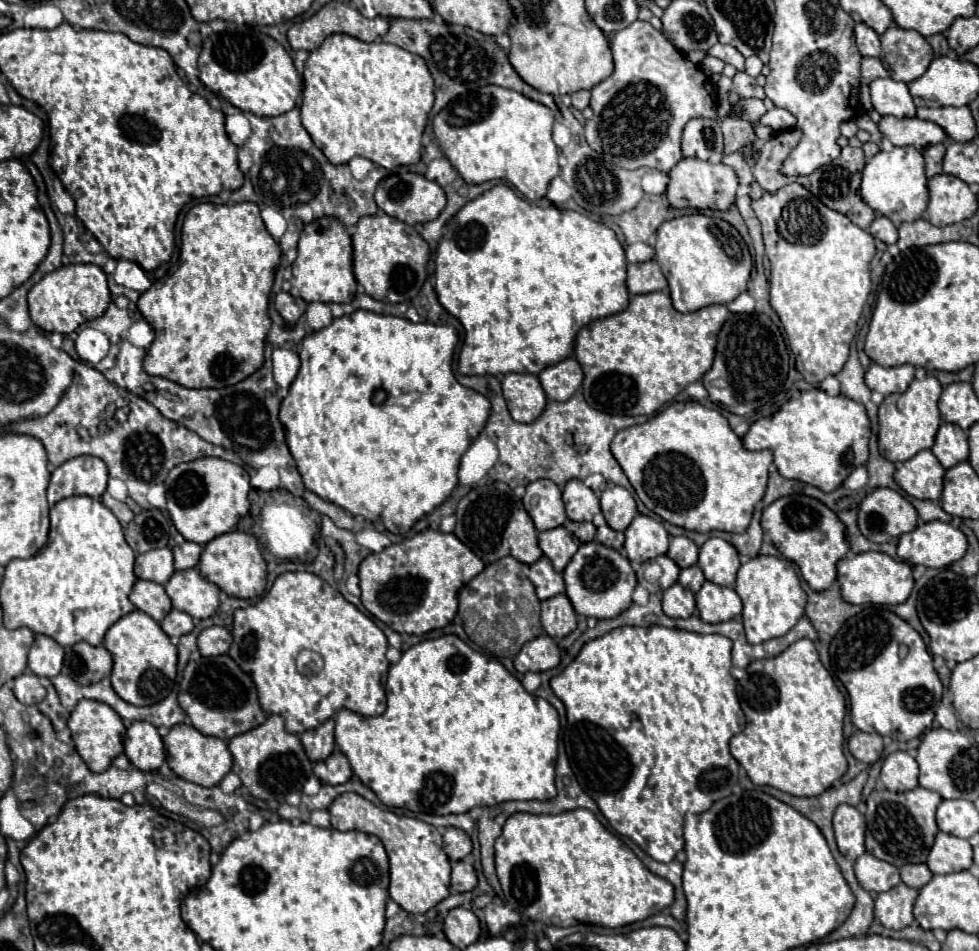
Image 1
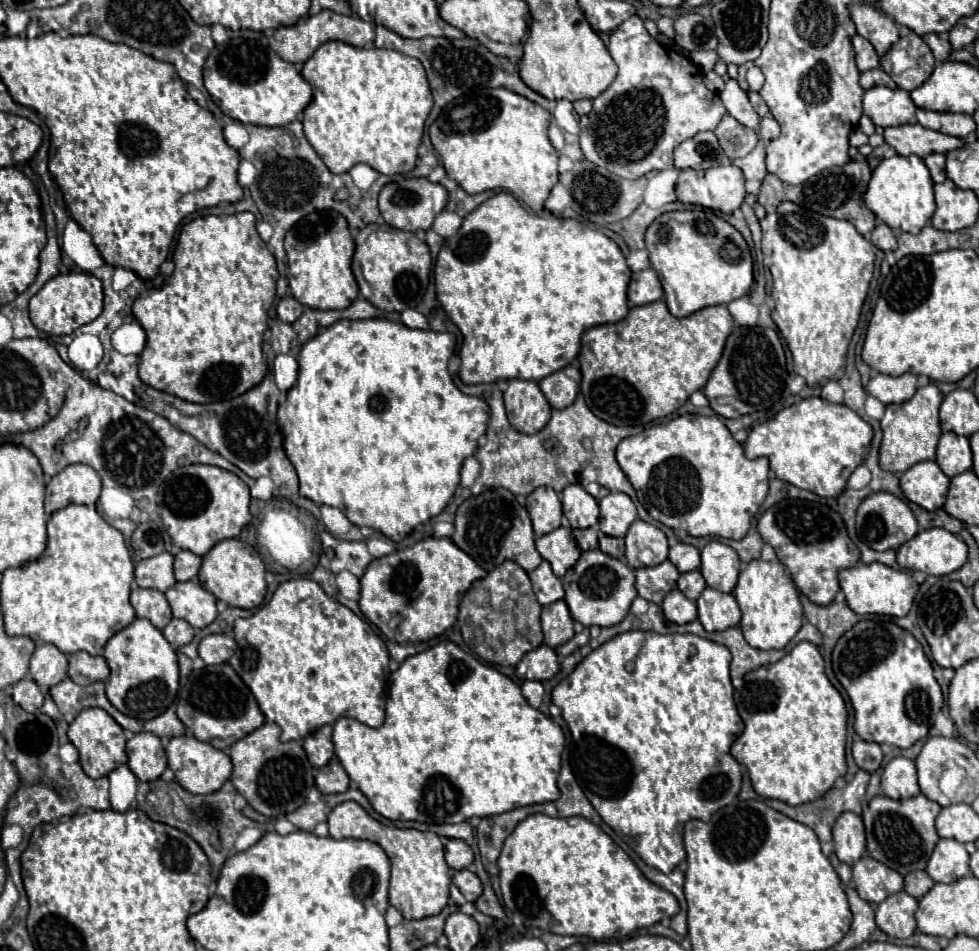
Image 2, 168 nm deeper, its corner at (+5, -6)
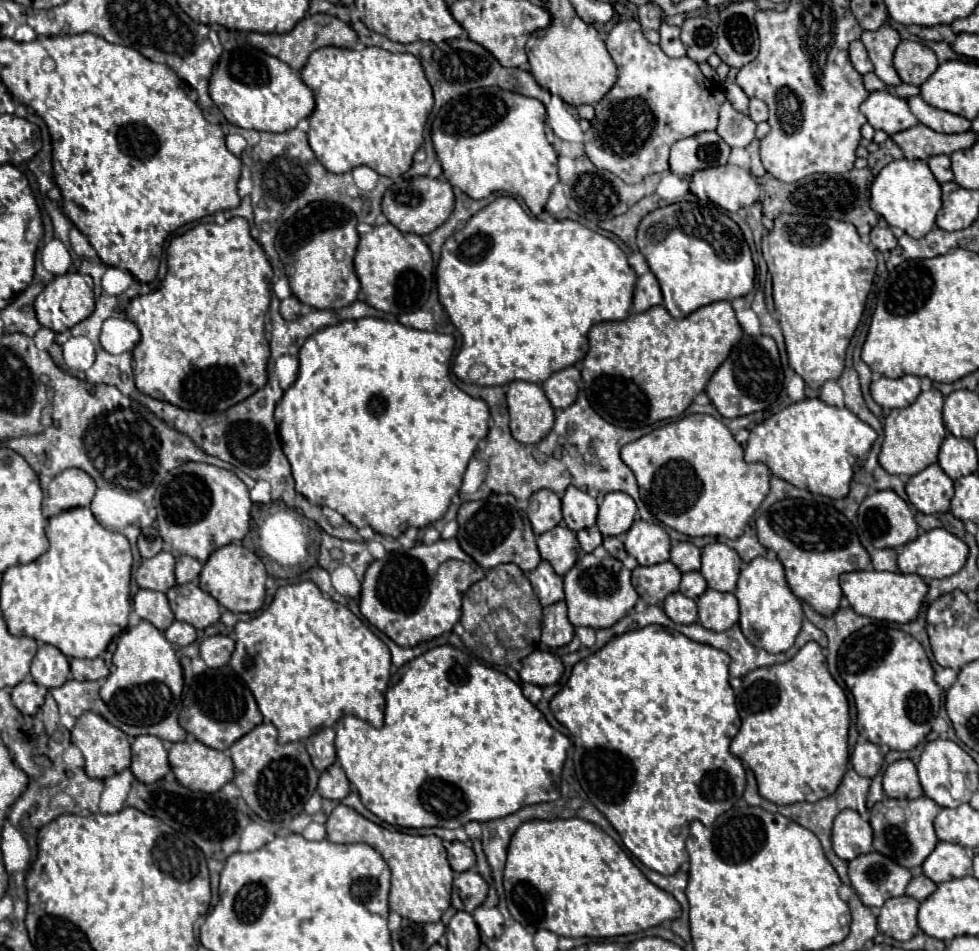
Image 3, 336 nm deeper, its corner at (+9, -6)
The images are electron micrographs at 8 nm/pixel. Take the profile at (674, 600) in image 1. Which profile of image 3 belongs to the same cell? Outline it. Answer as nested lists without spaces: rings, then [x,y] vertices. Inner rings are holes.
[[[674,592],[664,600],[664,612],[676,624],[694,624],[698,620],[696,602],[688,596],[682,596],[682,592]]]

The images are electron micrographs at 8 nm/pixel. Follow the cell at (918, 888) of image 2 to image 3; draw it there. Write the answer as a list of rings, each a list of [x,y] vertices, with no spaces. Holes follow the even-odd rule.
[[[918,874],[918,876],[914,876],[914,878],[910,880],[910,884],[908,884],[908,888],[906,888],[906,894],[922,902],[922,900],[926,900],[934,890],[936,890],[936,884],[934,884],[930,878],[926,878],[924,874]]]

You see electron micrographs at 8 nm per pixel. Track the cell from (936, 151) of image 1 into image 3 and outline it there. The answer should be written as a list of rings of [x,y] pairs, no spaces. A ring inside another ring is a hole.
[[[942,154],[942,156],[932,156],[932,158],[928,160],[928,166],[930,166],[934,178],[936,178],[940,184],[950,182],[950,180],[954,178],[954,174],[952,174],[952,170],[950,170],[950,156],[944,156],[944,154]]]

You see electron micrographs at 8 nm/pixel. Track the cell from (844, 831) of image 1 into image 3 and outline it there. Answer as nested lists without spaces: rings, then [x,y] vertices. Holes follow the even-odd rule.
[[[842,810],[834,818],[832,846],[842,860],[854,860],[872,850],[870,822],[862,820],[856,810]]]

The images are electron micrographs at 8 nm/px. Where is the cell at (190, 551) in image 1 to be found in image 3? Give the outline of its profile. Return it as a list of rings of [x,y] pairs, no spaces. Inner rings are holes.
[[[190,556],[176,558],[176,582],[178,584],[194,582],[200,576],[200,570],[202,570],[202,564],[196,558],[190,558]]]

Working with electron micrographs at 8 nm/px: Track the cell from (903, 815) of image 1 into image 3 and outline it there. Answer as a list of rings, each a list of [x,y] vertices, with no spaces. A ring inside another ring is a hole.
[[[926,796],[916,798],[916,800],[890,800],[890,798],[886,798],[886,800],[878,802],[872,808],[872,816],[870,816],[870,824],[872,824],[872,830],[874,830],[876,852],[882,852],[884,856],[890,856],[892,860],[898,860],[898,864],[902,864],[904,868],[910,868],[910,870],[922,866],[926,856],[938,844],[938,838],[936,838],[936,832],[934,832],[934,826],[932,826],[938,812],[940,812],[940,806]],[[896,806],[906,812],[906,820],[898,826],[886,826],[884,824],[884,812],[888,808],[896,808]]]

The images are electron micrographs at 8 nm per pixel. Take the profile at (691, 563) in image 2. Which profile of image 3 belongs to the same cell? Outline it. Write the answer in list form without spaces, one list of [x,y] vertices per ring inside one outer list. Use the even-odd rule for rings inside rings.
[[[678,542],[672,546],[670,562],[678,566],[680,572],[700,570],[700,548],[696,548],[692,542]]]

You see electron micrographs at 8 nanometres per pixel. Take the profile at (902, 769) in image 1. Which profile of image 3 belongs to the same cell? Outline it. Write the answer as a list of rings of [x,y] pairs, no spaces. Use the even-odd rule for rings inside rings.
[[[898,760],[884,772],[884,792],[890,798],[920,798],[922,786],[912,760]]]

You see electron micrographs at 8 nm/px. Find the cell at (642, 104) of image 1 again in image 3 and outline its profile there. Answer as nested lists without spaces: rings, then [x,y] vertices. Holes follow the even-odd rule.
[[[638,20],[618,22],[606,38],[606,48],[618,66],[618,82],[614,88],[596,104],[596,118],[592,122],[592,140],[586,142],[586,154],[596,168],[606,168],[622,178],[626,184],[642,182],[646,176],[668,170],[668,154],[676,140],[694,136],[698,132],[716,130],[718,110],[726,100],[724,90],[718,82],[708,80],[698,64],[688,56],[670,58],[658,44],[644,38]]]

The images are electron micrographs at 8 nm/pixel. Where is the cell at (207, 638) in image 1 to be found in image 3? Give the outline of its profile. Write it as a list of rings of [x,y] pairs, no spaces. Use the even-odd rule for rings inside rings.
[[[218,634],[202,640],[200,644],[200,658],[210,666],[210,668],[220,668],[230,662],[230,656],[234,652],[234,640],[230,636]]]

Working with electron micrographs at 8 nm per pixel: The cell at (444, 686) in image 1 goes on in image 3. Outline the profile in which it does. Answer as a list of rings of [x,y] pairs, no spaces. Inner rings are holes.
[[[436,646],[422,656],[414,658],[412,662],[404,664],[390,679],[385,692],[386,708],[384,708],[384,720],[386,724],[382,728],[374,728],[368,722],[360,722],[356,716],[344,716],[342,720],[336,722],[336,754],[338,760],[350,780],[350,784],[358,790],[362,804],[376,814],[380,820],[392,824],[392,826],[402,826],[402,828],[460,828],[472,820],[476,822],[488,822],[488,820],[498,820],[504,816],[510,816],[518,812],[524,806],[538,804],[538,802],[554,802],[560,798],[560,774],[562,766],[566,760],[566,752],[570,746],[570,740],[554,730],[544,714],[522,694],[520,684],[510,680],[506,674],[488,668],[486,664],[478,662],[476,658],[466,654],[466,666],[464,666],[464,652],[460,652],[454,646]]]

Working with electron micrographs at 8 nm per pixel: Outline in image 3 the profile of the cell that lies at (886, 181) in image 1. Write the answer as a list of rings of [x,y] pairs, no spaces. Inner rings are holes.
[[[894,160],[882,168],[874,178],[870,188],[872,208],[890,224],[902,228],[912,238],[926,236],[936,226],[936,214],[942,206],[940,184],[934,178],[932,170],[922,160]]]

